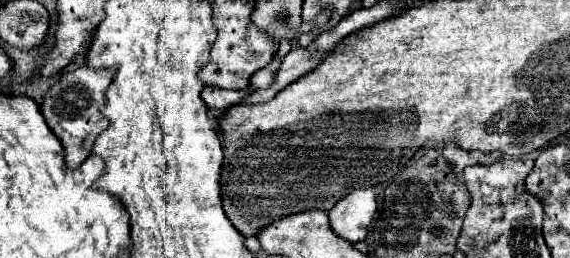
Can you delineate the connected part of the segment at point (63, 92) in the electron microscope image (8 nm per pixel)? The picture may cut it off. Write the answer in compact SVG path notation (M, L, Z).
M83 66L75 72L65 72L61 80L55 86L51 86L43 98L41 112L49 128L63 142L65 158L71 168L77 168L91 154L95 138L109 126L107 118L101 114L101 106L105 102L103 94L109 84L111 84L111 70L91 70L89 66Z

